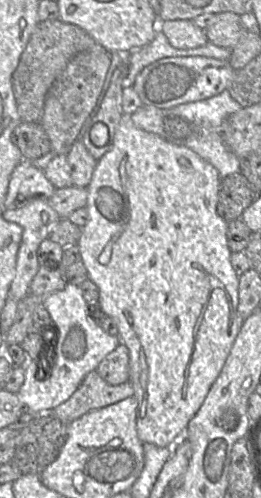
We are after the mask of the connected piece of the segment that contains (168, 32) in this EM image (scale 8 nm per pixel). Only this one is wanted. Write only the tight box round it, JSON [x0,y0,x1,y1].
[157,20,208,49]

